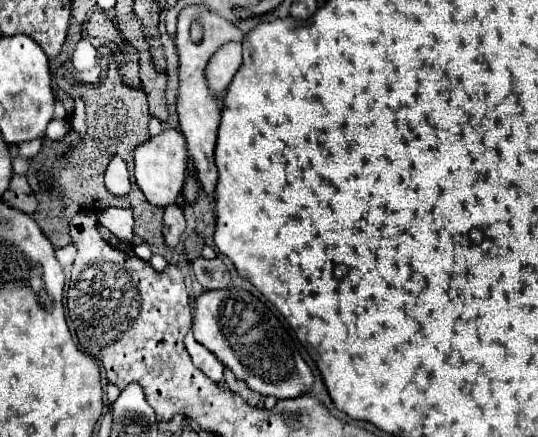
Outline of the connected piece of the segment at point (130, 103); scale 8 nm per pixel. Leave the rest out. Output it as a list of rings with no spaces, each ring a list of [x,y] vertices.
[[[108,58],[108,62],[102,66],[102,72],[98,76],[98,84],[80,84],[76,82],[76,94],[78,98],[84,100],[86,104],[86,116],[88,116],[88,136],[84,142],[78,140],[76,134],[66,134],[62,138],[62,142],[54,142],[50,144],[50,140],[44,142],[42,150],[40,150],[40,158],[32,164],[30,170],[30,184],[32,188],[36,188],[40,184],[38,176],[44,174],[52,174],[56,180],[56,192],[44,192],[44,190],[36,190],[38,196],[38,210],[32,214],[34,220],[38,220],[38,226],[42,228],[42,232],[48,236],[48,240],[52,240],[52,244],[56,248],[66,246],[70,240],[66,234],[68,228],[68,220],[70,216],[74,216],[78,210],[104,210],[110,206],[118,206],[118,208],[130,208],[134,212],[134,226],[136,226],[136,234],[152,246],[164,246],[162,240],[162,212],[164,208],[158,208],[154,204],[150,204],[144,196],[142,190],[138,188],[138,184],[132,178],[132,192],[128,198],[116,198],[112,196],[106,186],[104,186],[104,168],[108,166],[112,156],[120,156],[126,162],[132,162],[132,150],[136,144],[142,144],[150,138],[148,134],[148,120],[150,120],[150,112],[148,112],[148,102],[146,102],[146,92],[140,88],[132,88],[126,86],[118,74],[118,68],[114,64],[114,60]]]

